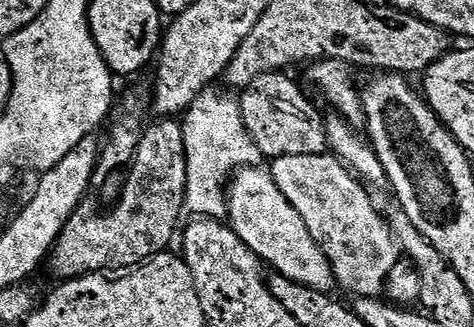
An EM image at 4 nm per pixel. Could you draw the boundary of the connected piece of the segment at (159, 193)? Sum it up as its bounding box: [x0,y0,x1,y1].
[47,118,186,281]

